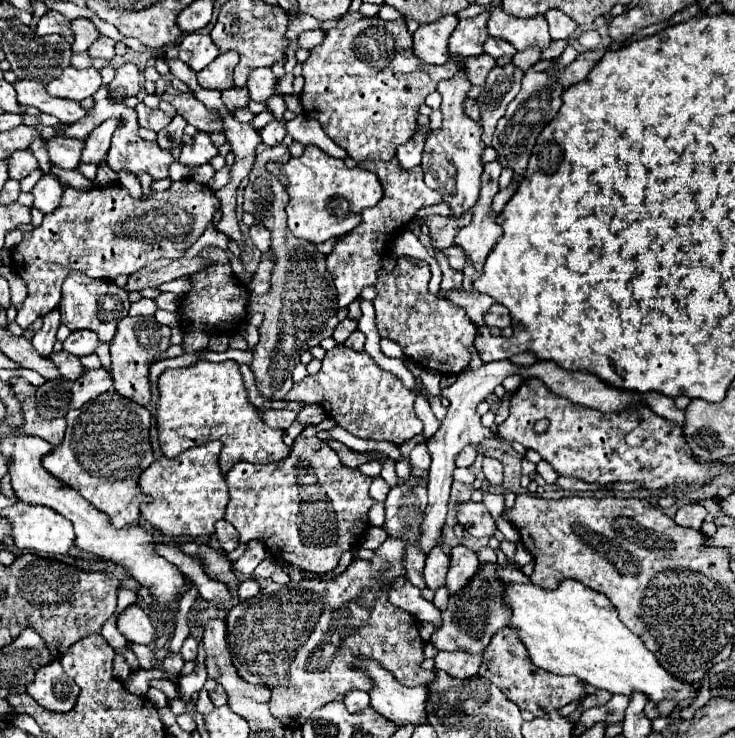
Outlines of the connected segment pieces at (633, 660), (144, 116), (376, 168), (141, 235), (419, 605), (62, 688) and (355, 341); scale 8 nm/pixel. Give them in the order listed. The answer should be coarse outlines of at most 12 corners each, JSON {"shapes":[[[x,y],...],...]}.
{"shapes":[[[566,578],[504,584],[534,666],[682,702],[608,598]],[[142,102],[136,106],[138,124],[160,132],[172,116],[152,110]],[[365,161],[384,198],[326,256],[338,306],[374,286],[396,230],[442,202],[420,166]],[[192,178],[148,198],[66,188],[12,264],[26,330],[72,270],[114,280],[174,260],[220,202]],[[408,578],[390,588],[390,602],[440,628],[440,610]],[[58,660],[42,666],[26,690],[52,712],[72,710],[78,684]],[[354,330],[344,346],[360,352],[364,348],[364,336],[360,330]]]}

